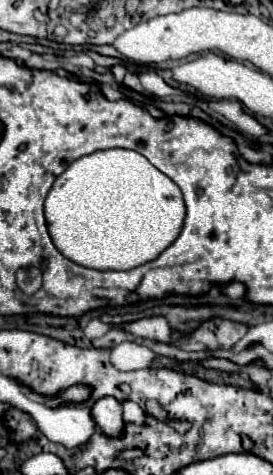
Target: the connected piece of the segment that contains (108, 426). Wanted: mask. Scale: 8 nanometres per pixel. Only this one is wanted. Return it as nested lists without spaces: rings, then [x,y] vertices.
[[[99,398],[93,408],[91,416],[95,418],[95,424],[107,434],[107,436],[121,436],[123,432],[123,418],[121,418],[121,402],[115,398]]]

